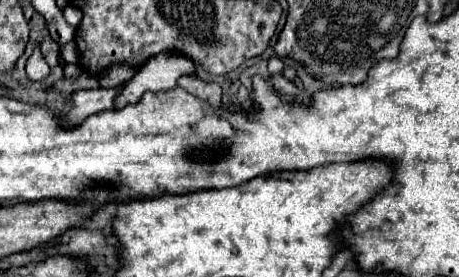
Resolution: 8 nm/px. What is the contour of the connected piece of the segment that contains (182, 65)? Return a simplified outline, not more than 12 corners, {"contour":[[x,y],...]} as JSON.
{"contour":[[176,52],[152,56],[114,98],[114,108],[144,92],[170,92],[194,76]]}

